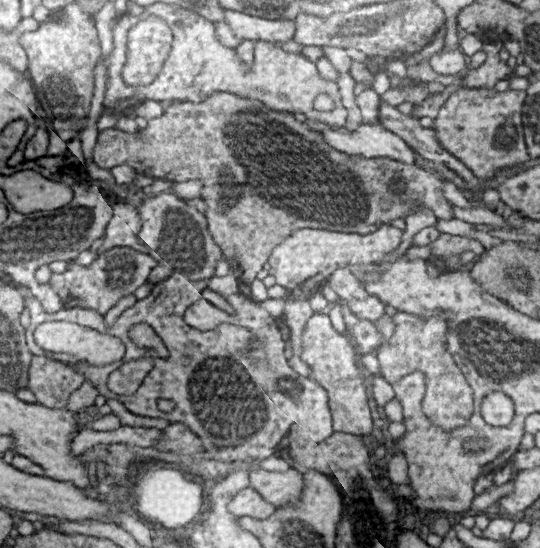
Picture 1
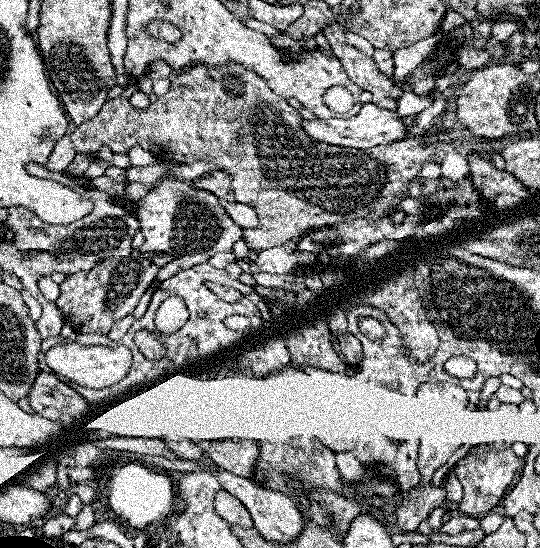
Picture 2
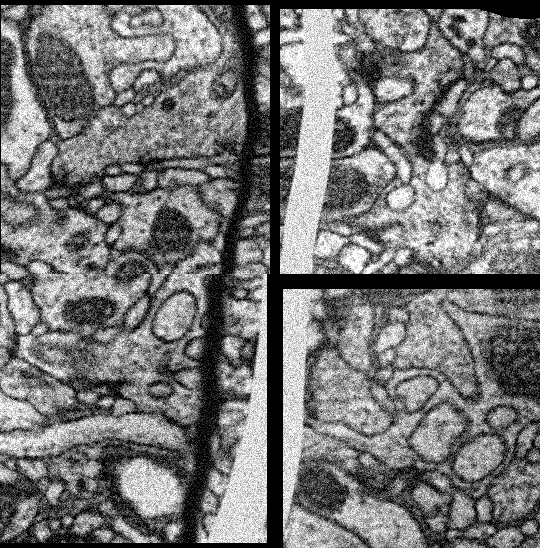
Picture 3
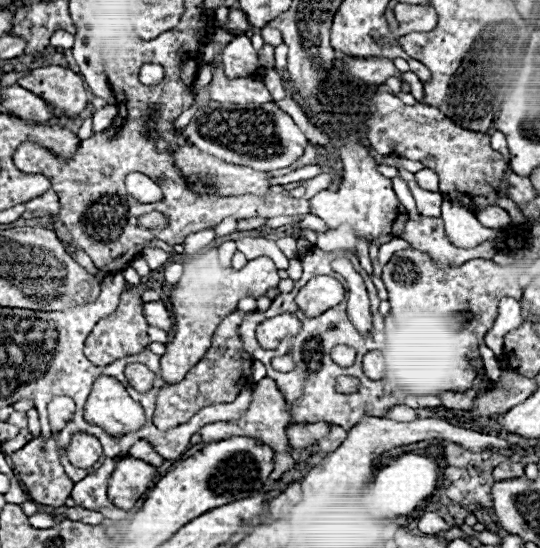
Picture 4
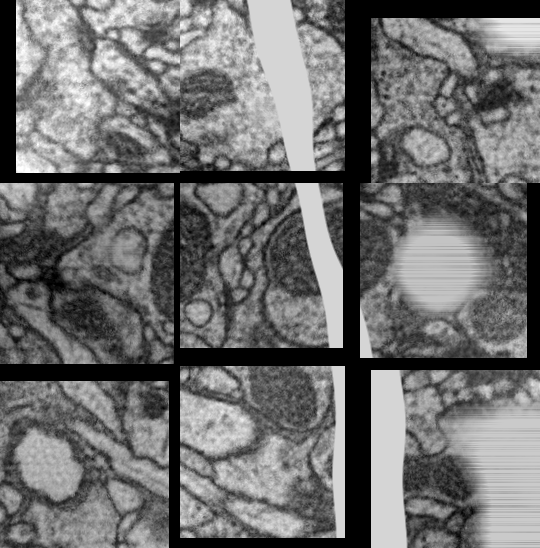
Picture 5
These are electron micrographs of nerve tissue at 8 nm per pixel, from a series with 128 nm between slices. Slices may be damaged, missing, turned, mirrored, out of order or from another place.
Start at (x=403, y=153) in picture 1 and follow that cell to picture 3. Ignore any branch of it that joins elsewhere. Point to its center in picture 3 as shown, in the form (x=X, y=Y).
(x=345, y=132)

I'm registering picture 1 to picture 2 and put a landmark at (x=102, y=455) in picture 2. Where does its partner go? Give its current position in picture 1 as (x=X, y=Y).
(x=120, y=449)

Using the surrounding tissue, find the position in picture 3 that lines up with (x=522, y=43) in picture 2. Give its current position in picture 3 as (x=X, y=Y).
(x=519, y=65)

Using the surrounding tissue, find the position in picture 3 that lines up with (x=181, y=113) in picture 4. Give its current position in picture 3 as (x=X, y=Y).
(x=366, y=123)

